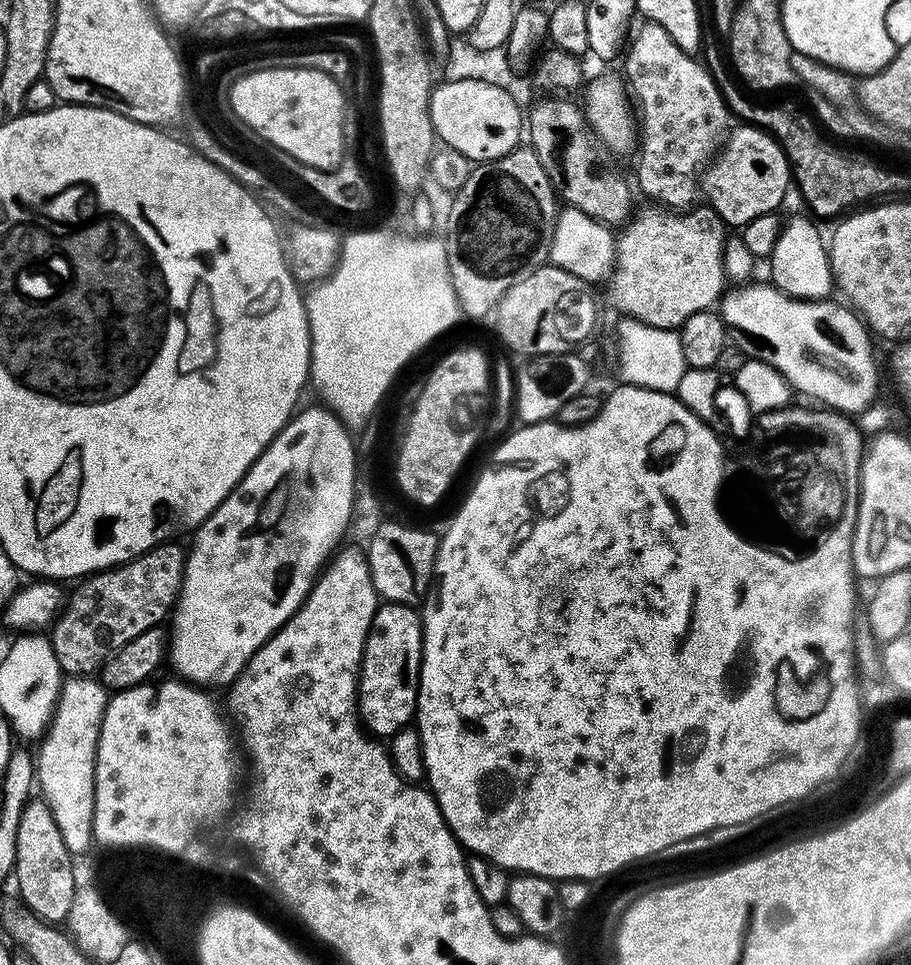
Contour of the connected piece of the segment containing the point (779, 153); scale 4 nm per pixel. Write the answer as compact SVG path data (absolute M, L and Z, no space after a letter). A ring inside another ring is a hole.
M747 122L727 133L722 151L703 169L702 196L725 225L743 229L759 215L775 213L793 183L788 155L780 148L771 132Z

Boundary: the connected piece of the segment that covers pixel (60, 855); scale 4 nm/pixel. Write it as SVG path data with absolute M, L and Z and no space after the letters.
M32 798L25 805L18 824L17 858L13 870L18 886L17 895L37 917L48 923L63 923L69 914L74 897L72 853L66 850L62 834L58 834L58 822L50 814L43 798Z

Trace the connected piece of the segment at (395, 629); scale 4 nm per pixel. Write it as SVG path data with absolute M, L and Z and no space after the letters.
M381 603L366 638L358 685L360 718L363 727L373 737L391 738L413 723L416 699L420 693L423 653L424 622L421 613L410 604Z

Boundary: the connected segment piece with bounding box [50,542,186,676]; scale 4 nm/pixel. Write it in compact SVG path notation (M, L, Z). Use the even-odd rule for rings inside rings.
M159 544L125 564L93 572L75 585L77 588L70 592L50 628L52 649L61 673L73 676L99 673L104 661L126 646L126 642L134 642L138 634L169 619L184 581L186 552L178 545Z

